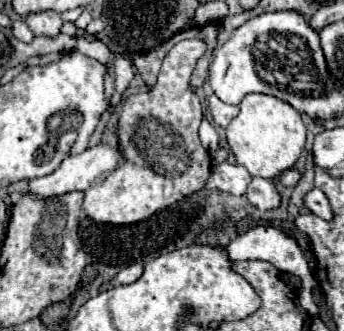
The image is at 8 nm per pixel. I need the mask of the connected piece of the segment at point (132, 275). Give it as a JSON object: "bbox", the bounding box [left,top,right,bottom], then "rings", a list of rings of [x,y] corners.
{"bbox":[116,264,142,284],"rings":[[[132,264],[132,266],[124,268],[116,278],[120,280],[120,284],[132,284],[132,282],[136,282],[140,276],[142,276],[142,266]]]}

